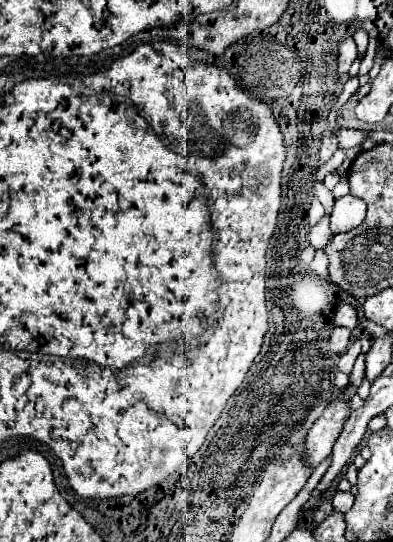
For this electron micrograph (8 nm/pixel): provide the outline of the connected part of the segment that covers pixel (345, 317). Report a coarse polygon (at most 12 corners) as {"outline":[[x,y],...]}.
{"outline":[[340,304],[334,314],[334,324],[354,330],[358,312],[350,304]]}

